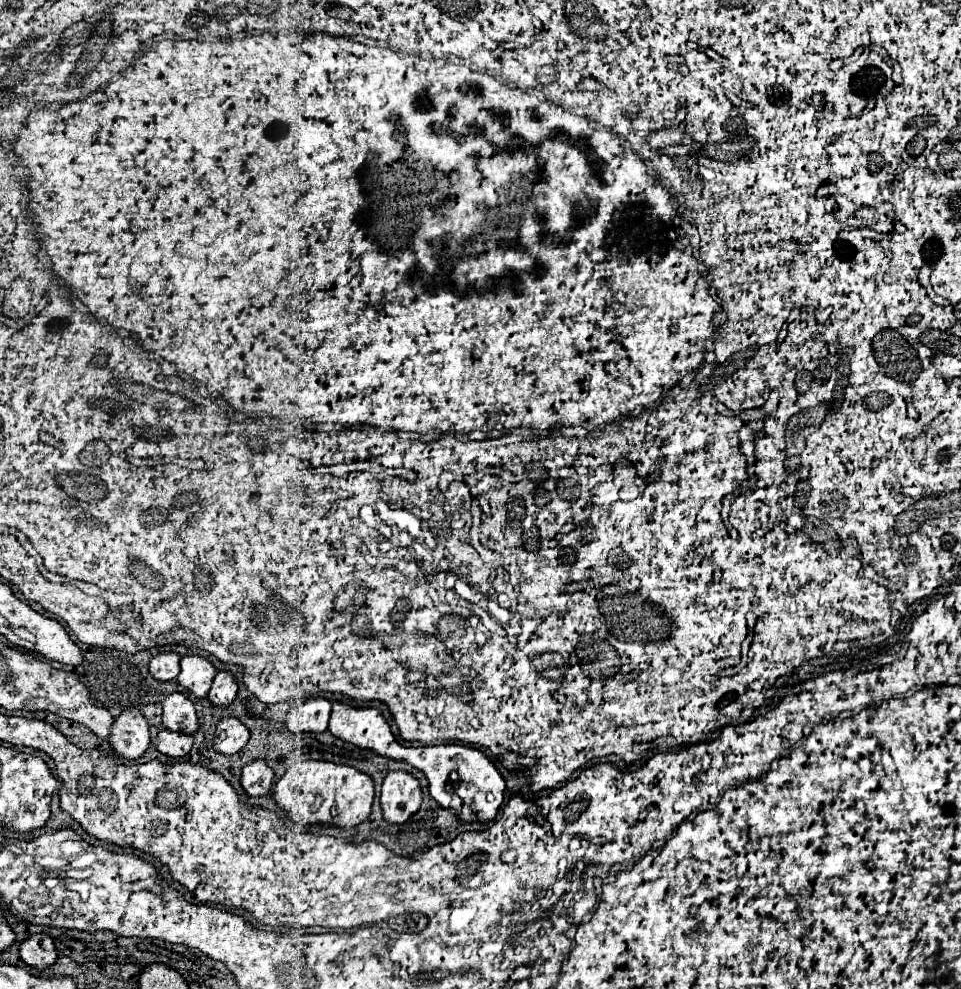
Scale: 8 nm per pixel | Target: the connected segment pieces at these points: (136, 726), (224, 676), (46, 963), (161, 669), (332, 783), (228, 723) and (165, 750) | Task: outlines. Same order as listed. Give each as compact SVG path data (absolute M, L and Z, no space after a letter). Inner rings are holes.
M138 709L124 711L112 725L112 747L124 759L138 759L150 745L148 723Z
M220 671L214 677L208 699L212 701L214 707L230 707L236 699L236 693L238 693L238 685L236 685L236 679L232 677L232 673Z
M36 933L20 943L20 957L26 965L46 971L50 965L56 963L58 953L54 949L52 939L46 933Z
M172 651L158 653L152 657L148 669L152 677L156 677L156 681L174 681L180 671L180 657Z
M304 761L290 767L282 779L274 785L272 797L276 805L298 825L334 825L340 829L352 829L364 823L372 811L374 801L374 783L368 775L336 763L326 761ZM336 805L340 815L336 819L330 817L330 809Z
M226 717L216 725L214 749L222 755L236 755L246 747L248 739L250 739L250 733L238 719Z
M162 729L158 733L158 745L156 749L166 755L166 757L172 757L172 759L180 759L184 755L190 753L192 749L192 737L184 735L184 733L168 733L166 729Z

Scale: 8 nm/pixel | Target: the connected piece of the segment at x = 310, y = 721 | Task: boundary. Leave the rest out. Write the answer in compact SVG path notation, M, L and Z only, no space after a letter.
M306 699L300 707L292 709L286 717L286 729L292 733L322 733L328 729L330 701L328 699Z

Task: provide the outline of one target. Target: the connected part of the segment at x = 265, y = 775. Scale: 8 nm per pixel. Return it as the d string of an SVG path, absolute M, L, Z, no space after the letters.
M254 761L242 769L242 789L248 797L268 795L274 783L274 771L264 761Z

